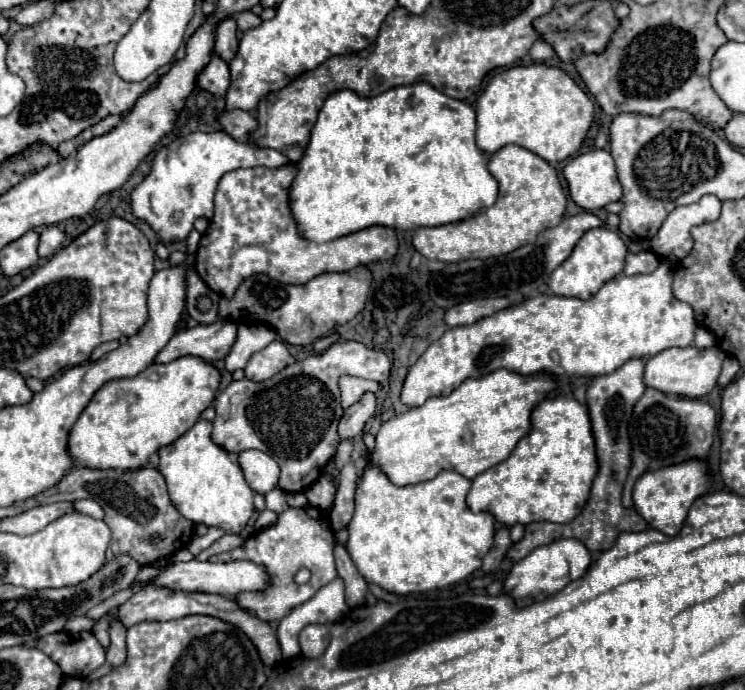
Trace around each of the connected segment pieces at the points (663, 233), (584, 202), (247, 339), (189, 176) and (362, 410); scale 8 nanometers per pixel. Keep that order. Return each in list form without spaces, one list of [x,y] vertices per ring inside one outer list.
[[[703,196],[693,204],[677,206],[665,218],[659,232],[651,238],[651,250],[671,260],[683,260],[693,248],[689,230],[697,224],[717,220],[719,214],[721,214],[721,200],[715,196]]]
[[[591,150],[591,152],[583,152],[575,158],[571,158],[563,170],[567,184],[569,184],[569,194],[575,200],[577,206],[585,208],[585,210],[597,210],[603,208],[611,202],[617,202],[623,196],[623,190],[619,186],[619,178],[615,172],[615,162],[609,150]]]
[[[239,324],[233,350],[225,358],[225,368],[231,372],[237,368],[245,368],[251,354],[263,350],[275,338],[277,334],[263,324]]]
[[[195,132],[157,152],[151,172],[131,192],[131,208],[137,218],[143,218],[151,224],[151,228],[163,242],[179,242],[189,236],[195,218],[211,218],[213,196],[223,174],[237,168],[253,166],[279,168],[287,162],[289,158],[279,154],[277,150],[251,146],[251,142],[235,142],[229,134],[223,132]]]
[[[365,394],[357,404],[347,408],[339,424],[341,440],[349,440],[361,434],[365,422],[373,416],[373,412],[375,412],[375,394]]]

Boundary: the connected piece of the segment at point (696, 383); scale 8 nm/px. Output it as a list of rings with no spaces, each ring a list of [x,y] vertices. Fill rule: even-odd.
[[[687,346],[687,348],[669,348],[659,352],[657,356],[649,358],[645,364],[645,386],[661,390],[665,394],[677,394],[677,396],[687,396],[687,398],[701,398],[709,394],[715,384],[717,376],[721,372],[721,364],[727,354],[719,350],[719,346],[711,348],[697,348],[697,346]]]

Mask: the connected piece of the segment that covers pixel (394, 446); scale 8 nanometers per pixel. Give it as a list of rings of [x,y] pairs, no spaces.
[[[495,370],[483,378],[469,378],[449,396],[429,398],[423,406],[393,416],[375,436],[371,466],[381,466],[397,486],[435,478],[439,470],[451,470],[473,480],[477,474],[509,458],[519,438],[531,432],[531,410],[559,388],[553,374],[515,374]]]

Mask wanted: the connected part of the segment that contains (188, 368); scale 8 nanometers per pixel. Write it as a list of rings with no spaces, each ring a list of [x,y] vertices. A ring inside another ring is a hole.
[[[183,356],[169,364],[151,364],[147,370],[143,370],[135,378],[123,378],[123,380],[111,380],[107,382],[89,402],[89,406],[83,410],[79,420],[75,422],[71,434],[69,434],[69,452],[75,464],[83,464],[89,468],[121,468],[121,470],[137,470],[145,466],[147,458],[157,452],[161,446],[169,446],[179,436],[183,436],[201,416],[205,408],[209,408],[215,400],[215,394],[221,384],[221,372],[209,364],[203,362],[203,358],[191,358]],[[157,374],[157,382],[149,384],[149,376]],[[127,396],[135,396],[135,402],[129,402]]]

